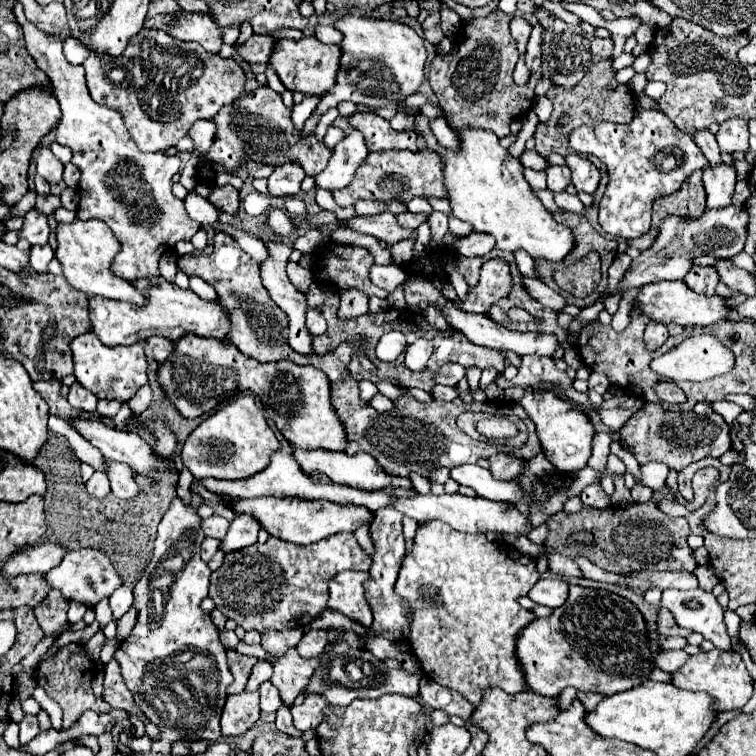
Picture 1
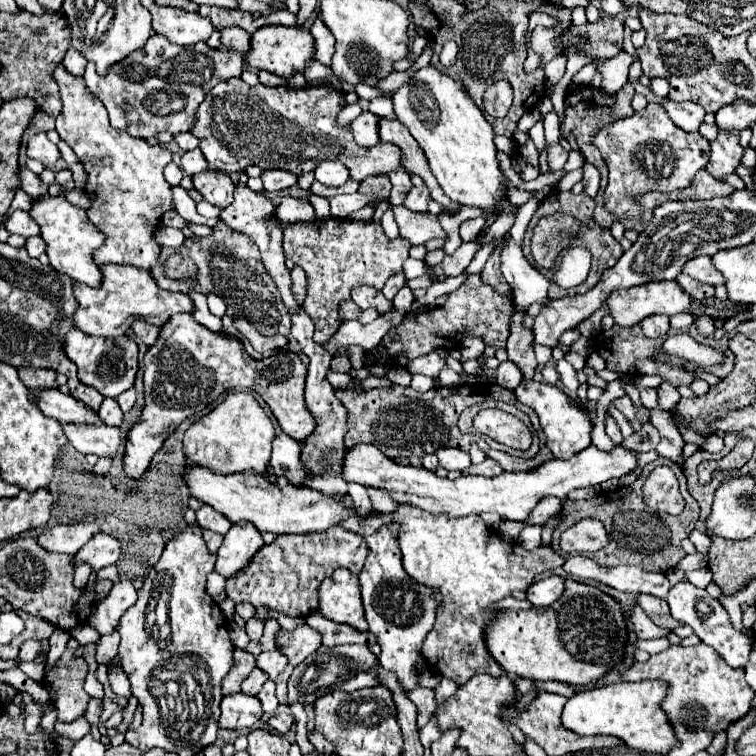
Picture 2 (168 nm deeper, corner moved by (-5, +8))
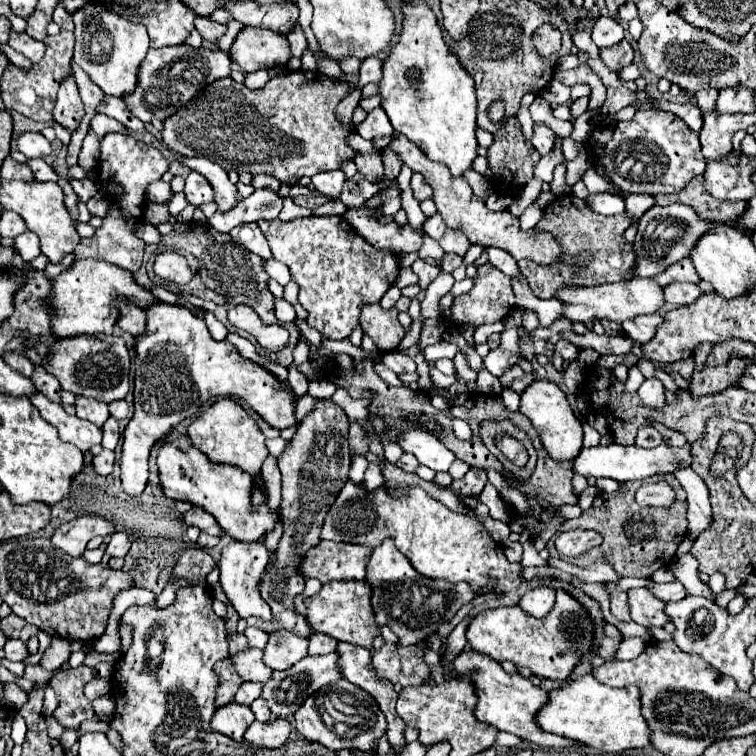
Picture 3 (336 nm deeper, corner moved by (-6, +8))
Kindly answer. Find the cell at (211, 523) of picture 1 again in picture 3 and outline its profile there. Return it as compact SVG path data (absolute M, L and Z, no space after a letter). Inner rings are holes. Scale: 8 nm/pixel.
M194 506L192 510L188 510L188 512L184 514L184 522L198 526L198 528L200 528L202 532L206 532L206 534L222 536L222 528L220 528L220 524L214 520L214 516L208 514L208 512L204 512L204 510L198 508L198 506Z

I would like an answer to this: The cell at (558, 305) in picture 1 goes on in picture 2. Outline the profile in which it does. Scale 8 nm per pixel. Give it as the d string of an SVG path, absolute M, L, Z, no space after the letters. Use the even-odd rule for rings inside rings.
M511 238L505 242L501 250L501 272L505 282L511 286L515 304L523 312L535 304L547 298L549 280L539 274L523 256L521 246L515 244Z

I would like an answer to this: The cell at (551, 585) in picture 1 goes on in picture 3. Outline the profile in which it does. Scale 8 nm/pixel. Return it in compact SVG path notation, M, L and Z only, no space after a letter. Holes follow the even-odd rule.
M538 586L538 588L532 588L530 592L526 592L520 600L520 608L534 616L534 618L542 618L546 616L552 606L554 606L554 600L556 600L556 590L550 588L550 586Z

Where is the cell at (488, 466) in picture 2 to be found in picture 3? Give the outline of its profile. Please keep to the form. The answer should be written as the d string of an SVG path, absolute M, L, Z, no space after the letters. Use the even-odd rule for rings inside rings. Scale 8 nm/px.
M470 468L470 470L464 474L464 478L452 480L452 488L454 488L456 492L462 492L464 496L466 496L466 494L476 496L476 494L482 492L482 488L484 488L486 482L488 482L488 476L486 476L486 470L484 470L484 468Z

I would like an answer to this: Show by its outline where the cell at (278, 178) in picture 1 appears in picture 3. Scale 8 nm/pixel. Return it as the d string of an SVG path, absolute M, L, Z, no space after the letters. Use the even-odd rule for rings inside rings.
M256 174L252 180L254 188L272 188L272 190L280 190L280 182L274 176L266 176L266 174Z

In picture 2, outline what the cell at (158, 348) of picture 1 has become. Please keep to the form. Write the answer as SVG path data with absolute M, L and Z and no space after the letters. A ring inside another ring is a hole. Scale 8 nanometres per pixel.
M135 320L135 324L131 326L131 330L133 330L135 336L137 336L143 344L147 344L147 346L151 346L151 344L157 340L157 334L159 334L159 328L157 328L157 326L149 326L149 324L145 324L143 320Z

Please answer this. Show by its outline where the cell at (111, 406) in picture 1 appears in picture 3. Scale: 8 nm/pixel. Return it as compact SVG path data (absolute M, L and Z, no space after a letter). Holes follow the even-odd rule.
M110 416L106 420L106 424L102 426L102 432L104 432L104 440L102 440L102 446L108 448L108 450L114 450L118 440L120 440L120 428L118 428L118 420L114 416Z

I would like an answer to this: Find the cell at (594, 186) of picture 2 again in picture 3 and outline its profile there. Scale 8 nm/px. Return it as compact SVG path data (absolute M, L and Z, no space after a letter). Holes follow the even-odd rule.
M590 194L586 198L586 204L598 212L598 214L606 214L606 216L614 216L614 214L622 214L626 212L624 200L616 198L614 194Z

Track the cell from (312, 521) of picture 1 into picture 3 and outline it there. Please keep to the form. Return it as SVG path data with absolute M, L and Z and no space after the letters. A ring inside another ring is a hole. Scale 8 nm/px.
M188 438L166 442L158 452L158 468L160 486L164 488L166 496L174 500L188 500L190 504L204 508L234 540L258 540L274 530L276 524L282 524L280 510L272 510L268 502L254 506L252 490L256 486L256 478L252 474L226 464L210 464L206 456L202 456L202 452L190 444Z

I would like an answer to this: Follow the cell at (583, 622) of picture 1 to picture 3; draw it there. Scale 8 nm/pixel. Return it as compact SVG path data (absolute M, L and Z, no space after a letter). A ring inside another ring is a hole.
M558 590L556 604L544 618L534 618L520 606L484 610L470 622L466 638L476 652L496 662L510 660L516 666L530 668L532 674L540 678L564 682L580 664L580 658L594 652L594 622L588 610L572 594Z

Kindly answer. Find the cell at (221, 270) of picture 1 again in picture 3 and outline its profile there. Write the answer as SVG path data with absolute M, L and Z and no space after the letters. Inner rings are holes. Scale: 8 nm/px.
M190 222L190 224L176 224L174 232L170 234L170 240L174 240L174 248L176 250L186 250L186 252L192 252L198 260L200 260L200 274L202 274L202 282L206 286L210 286L214 292L220 292L222 296L226 296L226 304L224 306L214 306L214 308L206 308L206 310L212 310L216 314L216 318L220 322L224 322L226 318L226 310L236 306L236 304L248 304L264 324L278 324L278 326L284 326L288 328L289 342L286 348L281 350L281 365L285 365L286 368L293 363L293 351L296 348L300 340L300 332L296 330L296 324L292 322L280 322L276 320L276 314L274 314L274 296L272 292L268 290L268 272L264 268L266 260L248 252L244 246L240 246L238 242L232 240L230 234L222 234L218 232L216 228L212 226L200 226L196 222Z

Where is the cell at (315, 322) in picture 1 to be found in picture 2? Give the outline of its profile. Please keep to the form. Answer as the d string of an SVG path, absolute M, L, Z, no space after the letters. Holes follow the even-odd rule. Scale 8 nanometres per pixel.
M273 216L273 220L277 220L277 224L281 224L283 228L283 250L285 256L289 256L293 260L295 266L301 266L307 274L307 300L303 302L303 308L307 308L305 312L309 314L309 318L315 324L315 334L313 340L317 340L317 344L327 342L337 328L343 324L341 316L339 316L339 304L343 300L351 300L351 290L355 286L367 284L373 286L377 290L381 290L387 282L387 278L391 278L393 274L403 272L403 262L409 258L409 240L397 236L395 240L387 238L381 222L379 220L355 220L351 222L349 218L329 218L329 220L313 220L313 222L281 222L277 216Z

